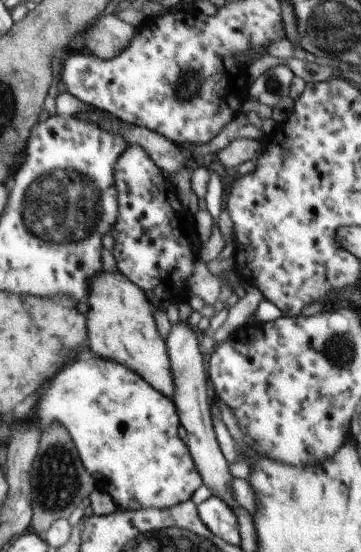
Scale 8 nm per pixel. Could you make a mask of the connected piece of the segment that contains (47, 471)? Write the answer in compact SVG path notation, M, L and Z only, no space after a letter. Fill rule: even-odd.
M53 422L41 432L38 456L34 460L30 478L33 510L31 526L32 530L41 536L54 521L68 520L76 508L82 507L82 500L86 500L97 487L95 477L88 472L80 460L79 452L70 433L57 422Z

